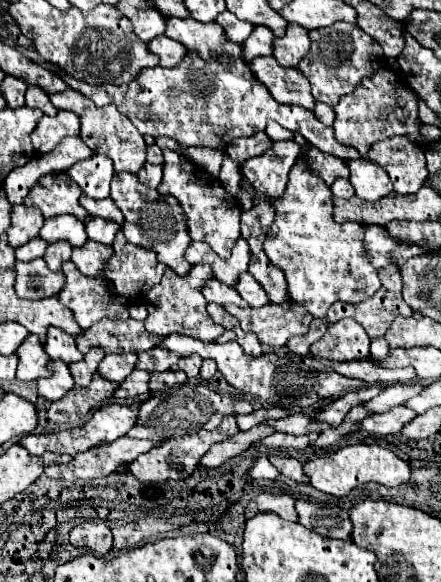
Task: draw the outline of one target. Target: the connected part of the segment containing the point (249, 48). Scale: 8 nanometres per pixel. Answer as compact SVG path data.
M255 27L253 33L243 43L243 59L249 63L259 55L271 55L271 41L275 41L275 35L267 27Z

